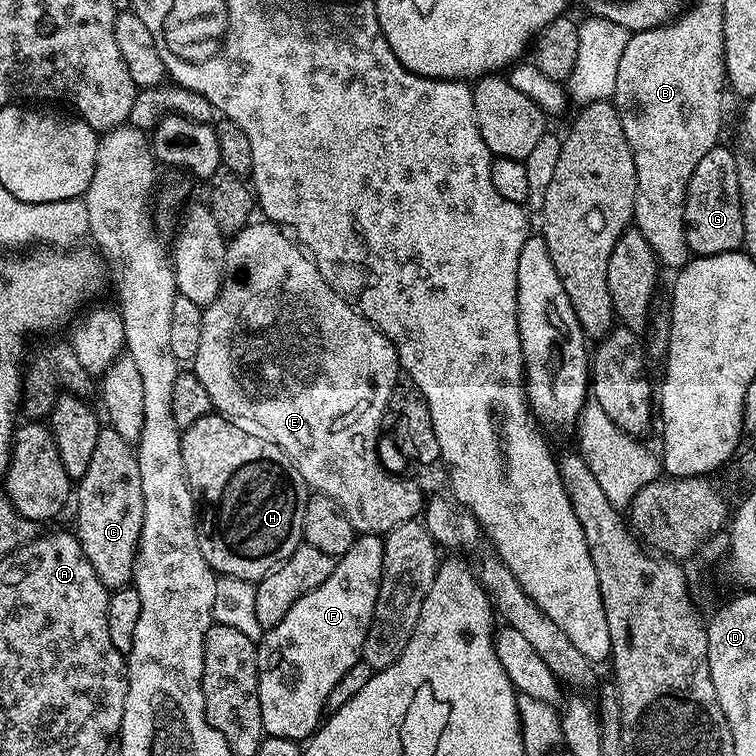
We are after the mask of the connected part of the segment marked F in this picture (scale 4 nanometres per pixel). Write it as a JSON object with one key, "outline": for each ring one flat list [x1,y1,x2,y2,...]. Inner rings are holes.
{"outline":[[376,534,357,535,350,550,336,560,330,578,318,590,302,594,286,610,286,618,260,637,256,665,262,722,268,736,304,742,320,727,330,690,350,666,361,663,360,651,378,602,383,565,383,539]]}

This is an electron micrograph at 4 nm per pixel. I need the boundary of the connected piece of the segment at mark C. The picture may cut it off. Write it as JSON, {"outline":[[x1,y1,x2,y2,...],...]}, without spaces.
{"outline":[[111,426,101,427,98,443,86,474,74,492,76,528,74,535,94,566,94,574,109,590,129,587,136,571,136,551,140,545,144,521,142,474,138,474,136,449,117,434]]}

